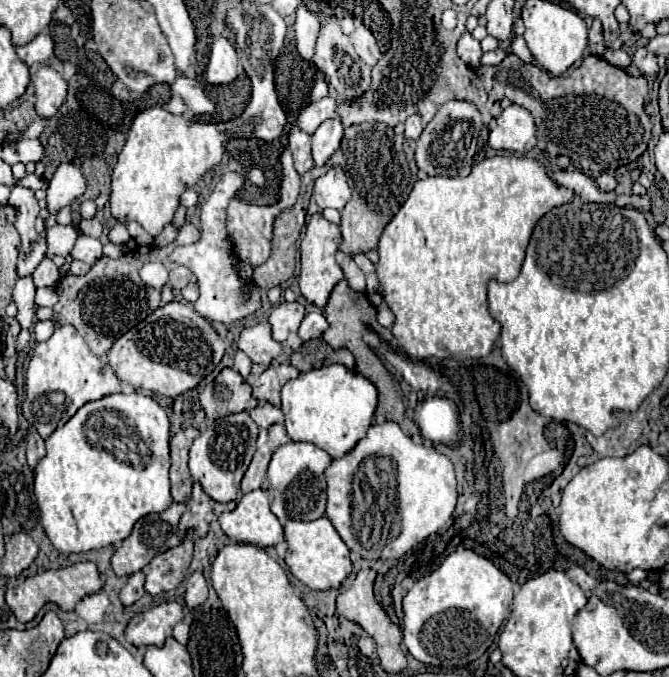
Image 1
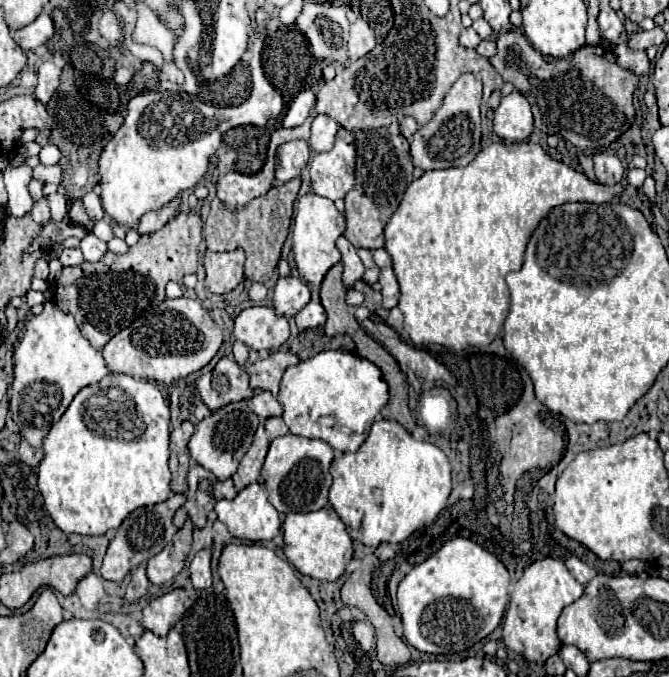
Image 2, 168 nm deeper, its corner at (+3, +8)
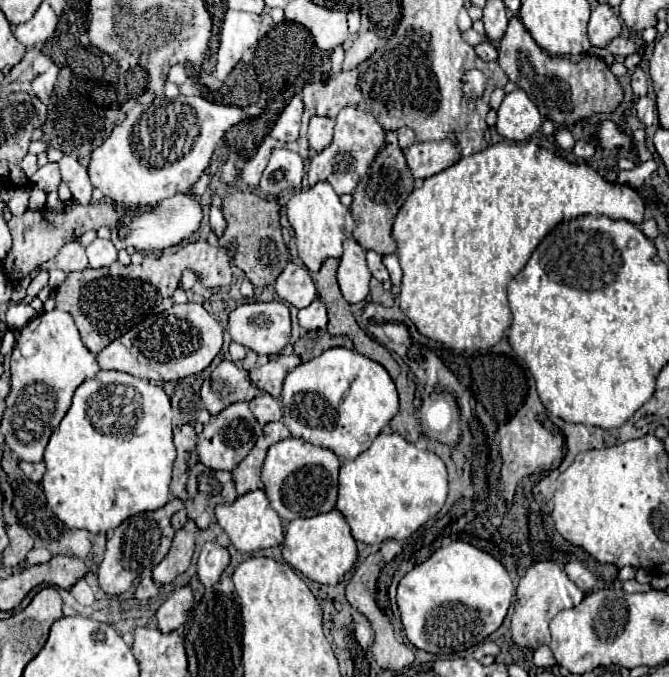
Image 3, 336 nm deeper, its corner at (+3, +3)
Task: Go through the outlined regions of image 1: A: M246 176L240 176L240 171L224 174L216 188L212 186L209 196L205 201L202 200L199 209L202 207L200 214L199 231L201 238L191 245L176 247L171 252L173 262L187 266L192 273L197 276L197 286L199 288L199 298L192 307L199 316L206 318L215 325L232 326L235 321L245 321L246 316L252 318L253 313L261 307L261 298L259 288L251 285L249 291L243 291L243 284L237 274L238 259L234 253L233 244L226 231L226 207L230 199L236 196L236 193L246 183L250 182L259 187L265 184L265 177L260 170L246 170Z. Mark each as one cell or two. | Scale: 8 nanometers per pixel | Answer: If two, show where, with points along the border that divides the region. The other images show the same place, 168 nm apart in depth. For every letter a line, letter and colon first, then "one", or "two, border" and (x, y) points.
A: one

